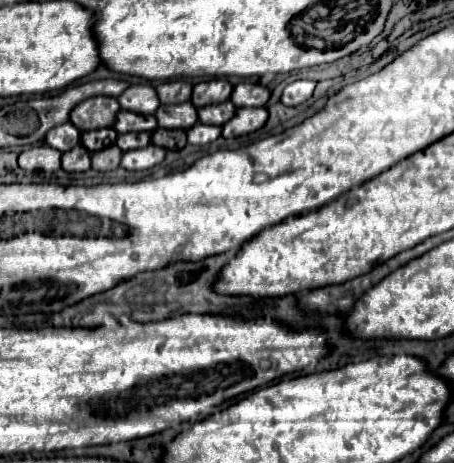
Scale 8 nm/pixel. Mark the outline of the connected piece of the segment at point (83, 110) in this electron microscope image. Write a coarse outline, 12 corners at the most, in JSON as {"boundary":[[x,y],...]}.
{"boundary":[[93,96],[71,110],[81,132],[111,128],[117,98]]}

